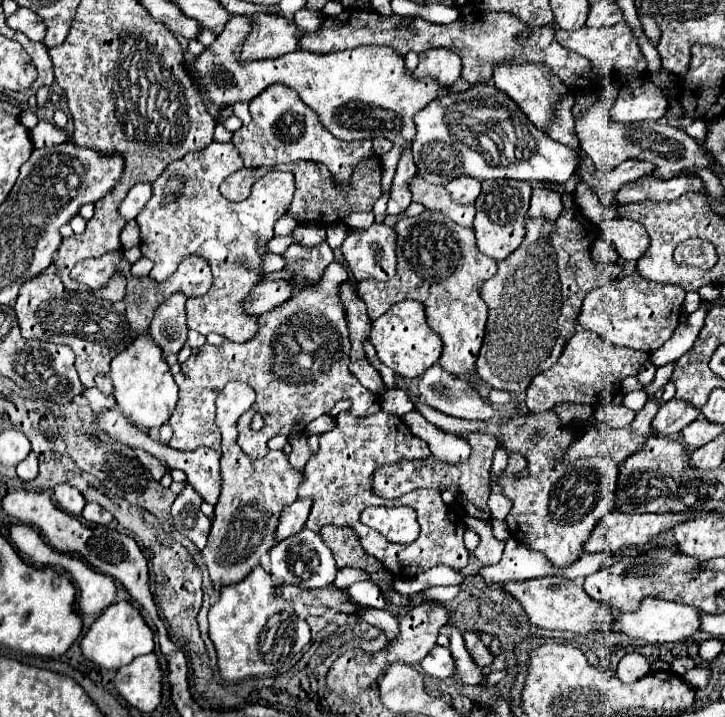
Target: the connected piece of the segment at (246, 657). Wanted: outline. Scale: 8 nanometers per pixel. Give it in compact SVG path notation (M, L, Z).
M259 565L243 581L219 589L219 601L209 609L209 637L215 643L219 673L225 681L241 681L245 677L259 677L265 673L281 673L297 663L299 653L311 641L309 625L299 619L293 611L293 605L281 597L279 583Z

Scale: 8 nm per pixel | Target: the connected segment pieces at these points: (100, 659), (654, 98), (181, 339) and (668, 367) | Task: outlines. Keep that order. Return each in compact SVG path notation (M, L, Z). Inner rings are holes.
M119 601L119 603L109 605L81 639L81 653L85 655L85 659L105 669L119 669L131 663L135 657L151 653L153 647L155 647L153 631L149 629L141 613L129 601Z
M639 77L631 83L625 83L615 107L613 107L613 119L617 123L637 123L637 121L659 121L669 103L657 91L657 87L651 83L649 77Z
M173 293L167 301L157 307L149 335L165 353L179 353L187 341L187 316L183 293Z
M674 362L657 367L653 382L644 390L647 397L654 395L656 391L663 388L670 381L673 370Z

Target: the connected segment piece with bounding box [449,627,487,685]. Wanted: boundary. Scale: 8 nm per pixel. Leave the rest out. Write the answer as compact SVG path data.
M453 627L449 639L451 639L449 649L451 649L451 653L455 657L455 665L457 665L455 679L464 685L481 685L487 679L487 675L483 675L483 671L475 665L473 657L469 655L461 631Z

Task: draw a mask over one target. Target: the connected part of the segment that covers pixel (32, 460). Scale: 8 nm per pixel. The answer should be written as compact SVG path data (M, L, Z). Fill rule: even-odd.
M31 451L29 457L25 457L25 461L21 461L21 465L17 465L17 475L23 481L31 481L31 479L37 477L37 473L39 473L39 469L37 469L37 455Z

